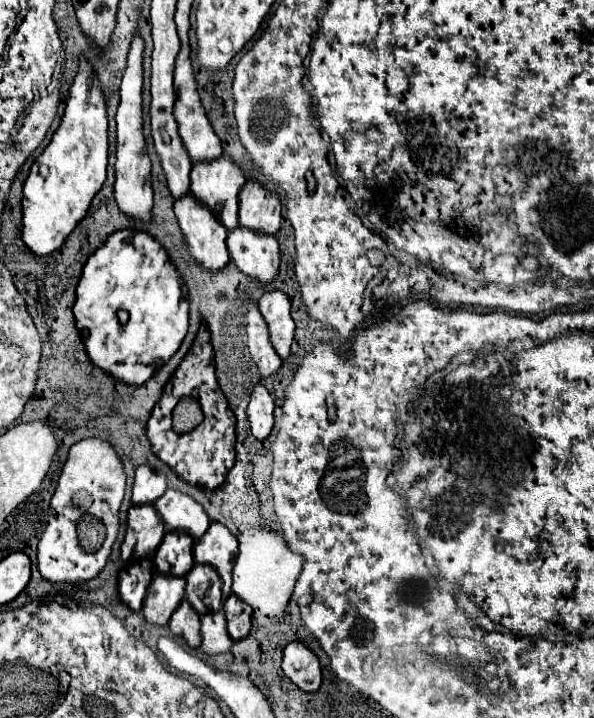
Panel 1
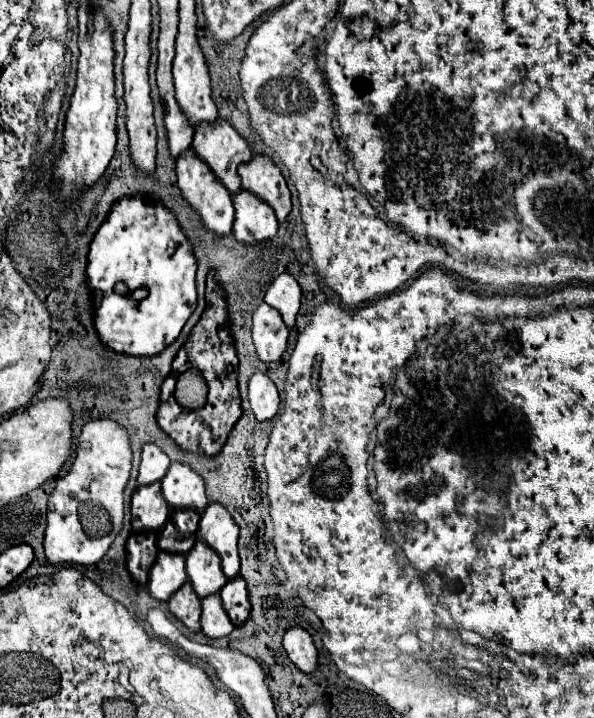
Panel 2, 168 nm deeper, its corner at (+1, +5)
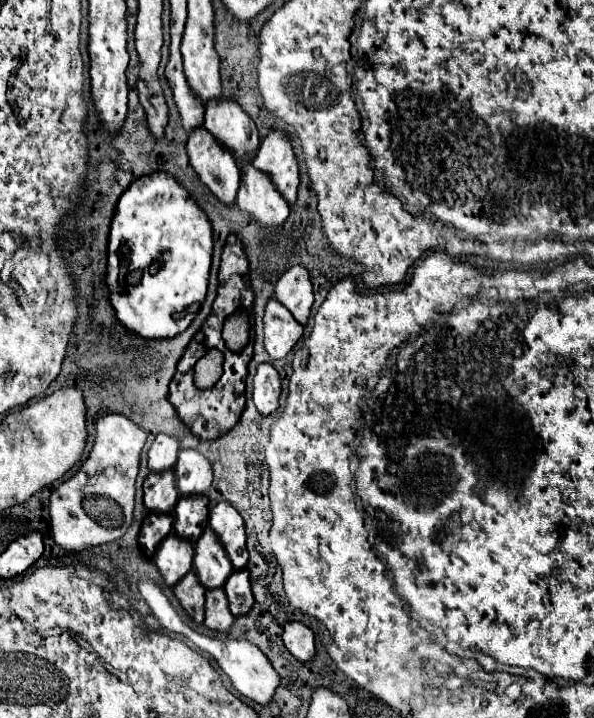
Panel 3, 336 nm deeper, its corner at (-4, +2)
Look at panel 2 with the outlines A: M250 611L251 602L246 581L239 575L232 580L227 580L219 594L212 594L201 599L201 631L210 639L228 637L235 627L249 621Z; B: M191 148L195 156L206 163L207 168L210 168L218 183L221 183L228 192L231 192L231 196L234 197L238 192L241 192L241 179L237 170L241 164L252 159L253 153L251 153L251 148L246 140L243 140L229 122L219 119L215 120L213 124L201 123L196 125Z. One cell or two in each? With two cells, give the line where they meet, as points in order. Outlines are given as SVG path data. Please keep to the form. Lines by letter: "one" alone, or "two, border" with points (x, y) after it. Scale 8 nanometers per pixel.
A: two, border (219, 594), (223, 610), (234, 627)
B: one

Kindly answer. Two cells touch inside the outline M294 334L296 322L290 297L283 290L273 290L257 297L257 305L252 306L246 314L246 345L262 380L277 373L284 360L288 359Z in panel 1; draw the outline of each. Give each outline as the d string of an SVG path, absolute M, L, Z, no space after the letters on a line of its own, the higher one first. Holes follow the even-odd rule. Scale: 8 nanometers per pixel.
M273 290L257 297L257 306L267 322L272 347L281 360L287 360L296 334L292 300L283 290Z
M252 306L246 314L246 345L258 369L260 378L274 375L280 370L284 360L278 357L272 347L267 322L261 316L258 306Z

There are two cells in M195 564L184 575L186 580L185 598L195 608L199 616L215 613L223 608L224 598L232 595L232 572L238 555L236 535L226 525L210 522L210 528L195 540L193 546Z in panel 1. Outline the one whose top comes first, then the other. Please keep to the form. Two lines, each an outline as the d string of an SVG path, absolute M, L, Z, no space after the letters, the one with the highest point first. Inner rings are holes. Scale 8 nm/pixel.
M210 522L210 528L195 540L193 546L195 564L212 565L222 580L222 598L232 595L232 572L238 555L236 535L226 525Z
M194 564L184 575L185 598L199 616L215 613L223 608L222 580L212 565Z

